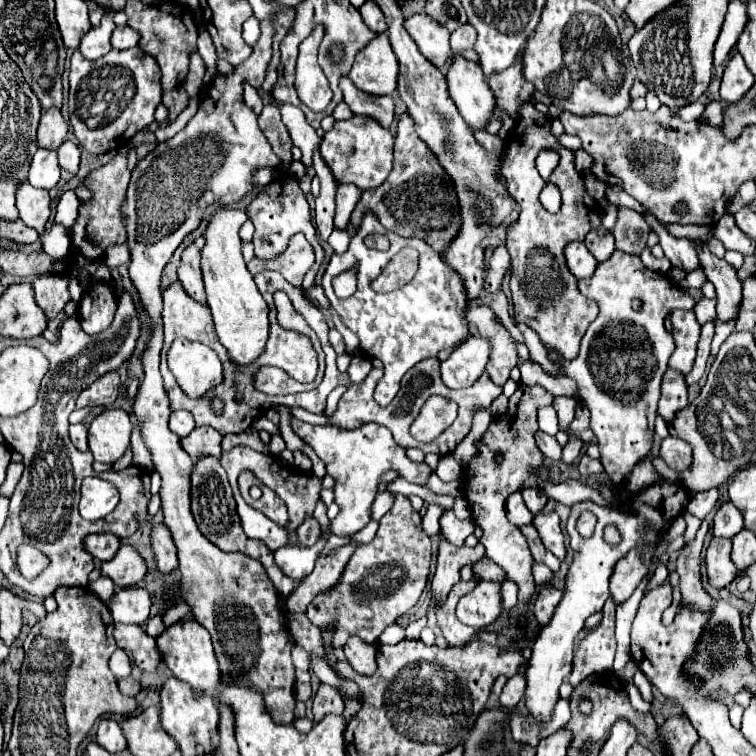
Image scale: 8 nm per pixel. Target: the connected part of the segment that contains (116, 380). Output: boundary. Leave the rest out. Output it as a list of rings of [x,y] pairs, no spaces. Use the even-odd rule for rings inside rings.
[[[108,372],[100,376],[94,384],[90,384],[86,390],[76,400],[78,408],[84,406],[106,406],[112,404],[118,396],[118,386],[120,386],[120,374],[118,372]]]

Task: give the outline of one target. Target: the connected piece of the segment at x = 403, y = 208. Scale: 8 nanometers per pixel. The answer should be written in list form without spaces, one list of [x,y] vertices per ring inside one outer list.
[[[402,114],[396,126],[396,144],[394,144],[394,168],[386,182],[376,190],[366,190],[350,216],[350,226],[358,230],[364,210],[374,210],[380,222],[394,234],[400,236],[418,236],[426,240],[438,254],[446,252],[448,242],[458,236],[458,198],[454,194],[454,182],[446,170],[442,170],[434,152],[418,138],[410,114]]]

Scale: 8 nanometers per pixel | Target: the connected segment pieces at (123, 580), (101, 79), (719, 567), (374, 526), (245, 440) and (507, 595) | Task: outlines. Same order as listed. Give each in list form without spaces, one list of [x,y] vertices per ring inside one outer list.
[[[122,544],[118,554],[102,564],[102,576],[108,576],[114,580],[116,586],[136,586],[146,576],[148,568],[144,558],[138,554],[138,550],[130,544]]]
[[[140,48],[130,50],[110,50],[106,56],[102,56],[96,62],[90,62],[82,58],[82,54],[76,50],[70,60],[70,94],[68,94],[68,106],[70,106],[70,124],[74,130],[74,136],[78,142],[92,154],[104,154],[120,144],[126,144],[136,132],[146,128],[154,122],[154,110],[162,100],[162,88],[160,88],[160,68],[156,60],[148,54],[144,54]]]
[[[712,538],[708,548],[706,548],[706,574],[708,582],[714,588],[724,588],[736,578],[736,566],[730,558],[732,550],[732,540],[728,538]]]
[[[371,520],[362,530],[352,536],[352,541],[358,545],[369,543],[373,540],[379,527],[379,522]]]
[[[256,428],[244,430],[242,434],[228,434],[228,436],[224,436],[222,450],[230,450],[232,446],[248,446],[248,448],[258,450],[258,452],[264,452],[264,454],[270,452],[268,446],[258,438],[258,430]]]
[[[510,580],[502,582],[502,610],[508,612],[516,606],[516,596],[518,596],[518,586]]]

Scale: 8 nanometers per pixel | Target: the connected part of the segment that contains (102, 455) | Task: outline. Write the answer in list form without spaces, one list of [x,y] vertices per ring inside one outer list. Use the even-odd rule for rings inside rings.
[[[104,410],[88,430],[88,446],[96,462],[114,464],[130,446],[132,422],[126,410]]]

